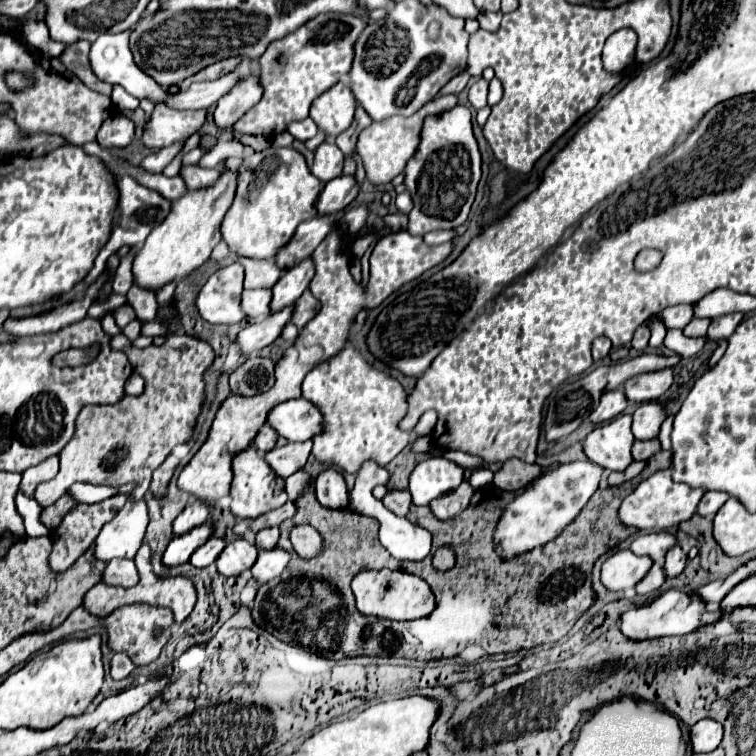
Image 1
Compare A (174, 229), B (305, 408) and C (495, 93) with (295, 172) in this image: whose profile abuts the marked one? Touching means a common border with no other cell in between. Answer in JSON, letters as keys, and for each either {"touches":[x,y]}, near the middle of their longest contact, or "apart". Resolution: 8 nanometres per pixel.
{"A":{"touches":[231,203]},"B":"apart","C":"apart"}

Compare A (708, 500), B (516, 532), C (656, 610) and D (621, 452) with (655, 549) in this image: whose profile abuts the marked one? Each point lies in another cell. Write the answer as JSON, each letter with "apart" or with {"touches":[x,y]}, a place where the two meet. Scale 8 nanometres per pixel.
{"A":"apart","B":"apart","C":"apart","D":"apart"}

